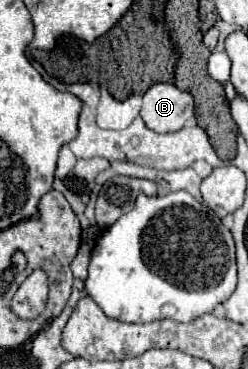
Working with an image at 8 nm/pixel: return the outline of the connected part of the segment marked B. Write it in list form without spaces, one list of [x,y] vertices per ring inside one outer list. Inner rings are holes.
[[[155,83],[143,95],[141,117],[157,133],[179,131],[193,113],[191,93],[177,89],[173,83]]]

